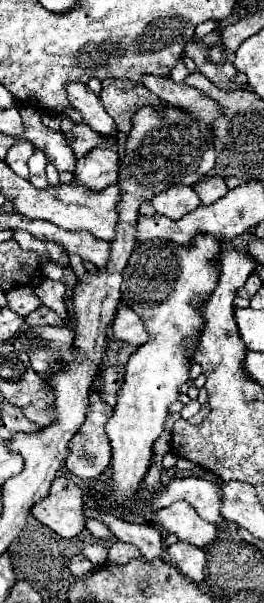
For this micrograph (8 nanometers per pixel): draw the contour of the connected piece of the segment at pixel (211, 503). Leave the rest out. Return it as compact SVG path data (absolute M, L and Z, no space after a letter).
M189 477L171 481L163 493L153 497L151 507L163 509L175 501L187 501L203 519L213 525L223 525L225 517L221 515L221 487L217 483Z

